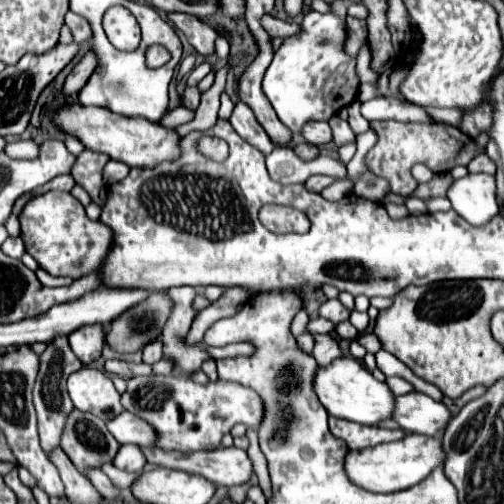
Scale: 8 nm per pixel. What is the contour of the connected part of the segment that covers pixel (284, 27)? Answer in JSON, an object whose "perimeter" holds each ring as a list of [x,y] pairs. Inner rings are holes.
{"perimeter":[[[270,15],[263,17],[263,27],[271,37],[291,37],[301,33],[301,27],[297,23],[287,20],[278,20]]]}

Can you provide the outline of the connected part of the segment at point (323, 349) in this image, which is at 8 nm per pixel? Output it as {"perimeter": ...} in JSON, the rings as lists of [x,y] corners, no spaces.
{"perimeter":[[[315,335],[313,357],[317,359],[317,363],[319,363],[321,367],[325,367],[325,365],[329,365],[333,359],[343,357],[343,351],[341,351],[339,343],[337,343],[331,335]]]}

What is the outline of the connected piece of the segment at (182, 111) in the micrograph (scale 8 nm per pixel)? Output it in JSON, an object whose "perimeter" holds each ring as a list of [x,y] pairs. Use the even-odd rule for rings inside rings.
{"perimeter":[[[181,105],[181,107],[173,109],[173,111],[169,111],[169,113],[161,119],[161,123],[165,123],[167,127],[179,127],[179,125],[183,125],[183,123],[189,123],[191,119],[193,119],[193,111]]]}

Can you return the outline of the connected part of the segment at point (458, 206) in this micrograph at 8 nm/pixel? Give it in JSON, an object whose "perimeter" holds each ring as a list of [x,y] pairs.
{"perimeter":[[[469,173],[451,185],[447,197],[453,209],[475,227],[483,227],[501,211],[495,199],[495,177],[491,175]]]}

